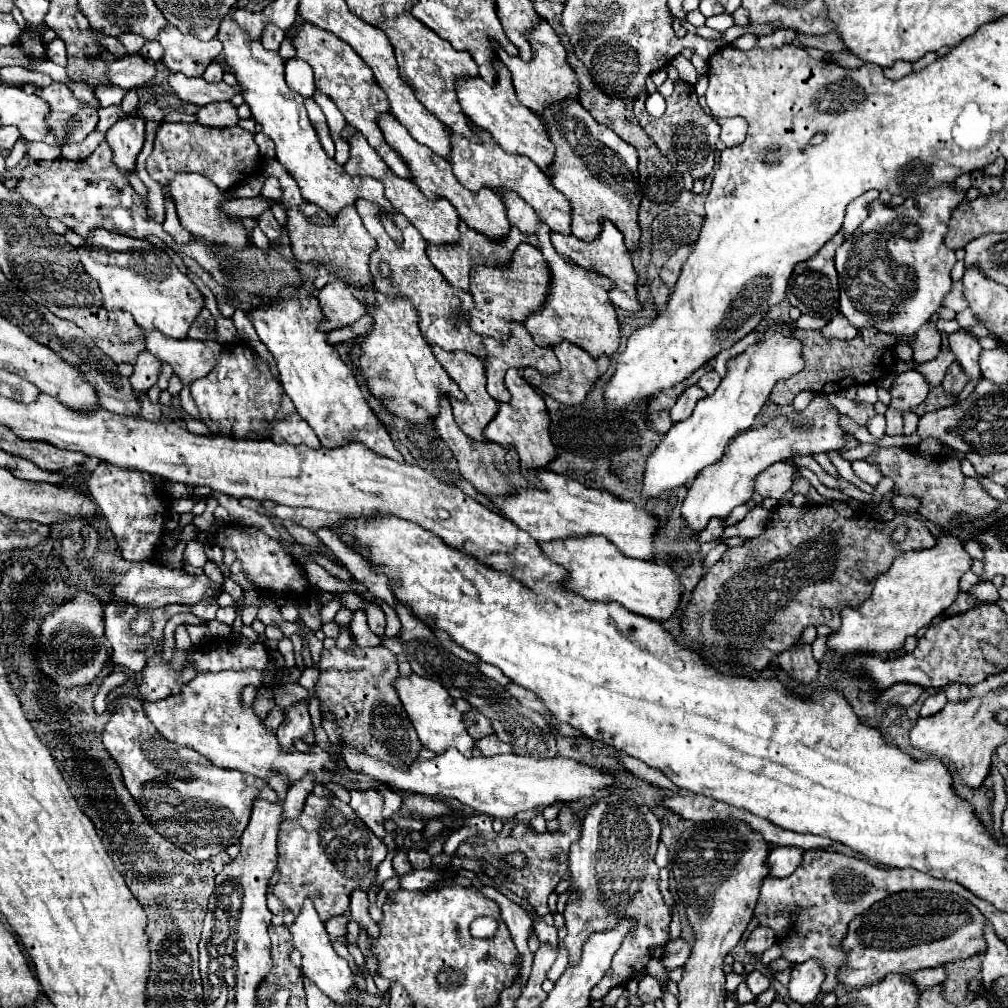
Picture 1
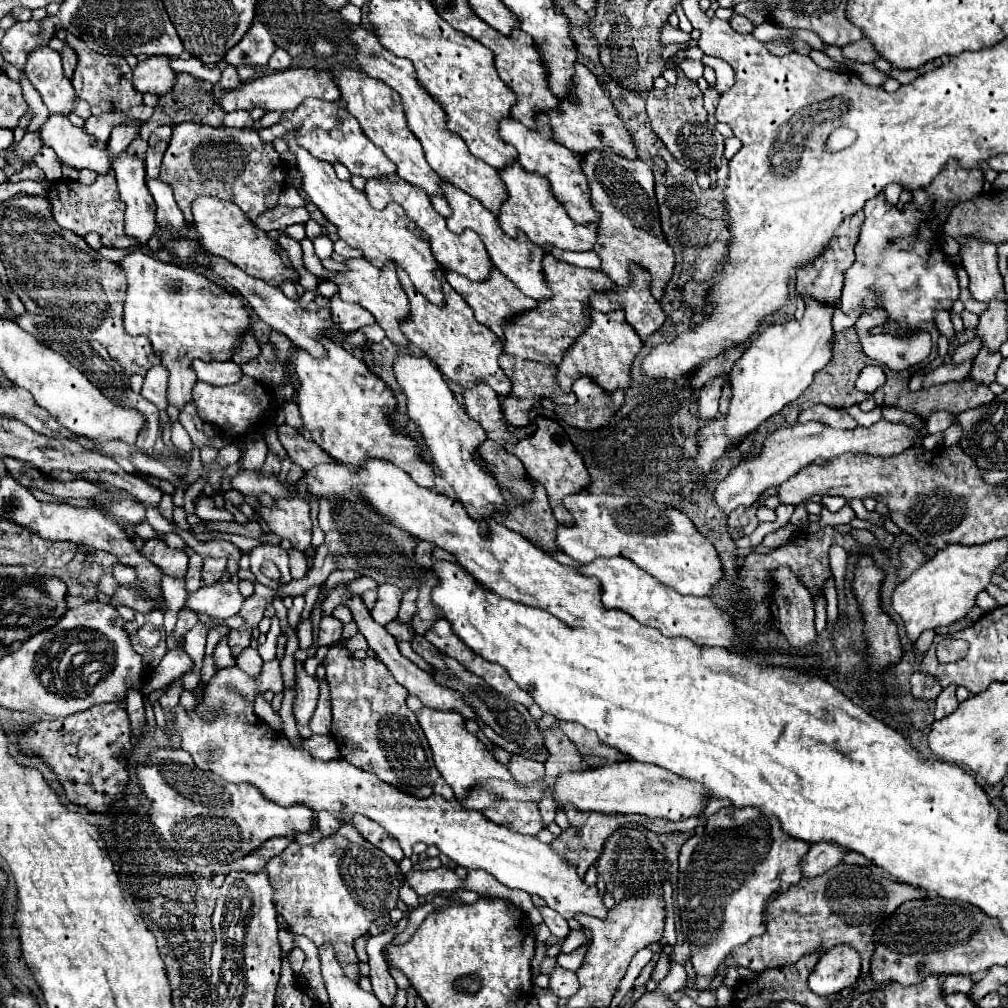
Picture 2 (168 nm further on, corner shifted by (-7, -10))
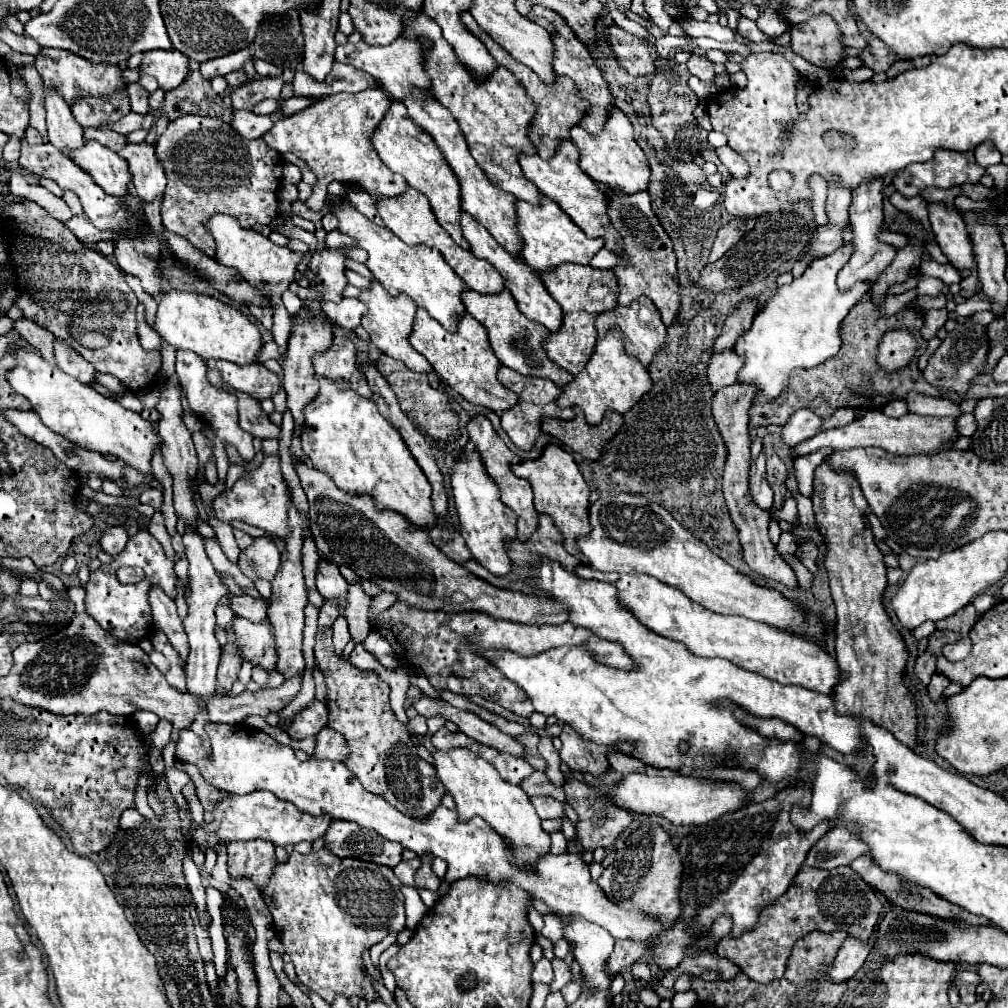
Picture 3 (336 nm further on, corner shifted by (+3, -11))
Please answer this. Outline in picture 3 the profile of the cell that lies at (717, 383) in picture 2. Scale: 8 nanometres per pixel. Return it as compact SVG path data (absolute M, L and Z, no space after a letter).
M733 349L713 355L707 369L707 381L713 393L719 391L721 387L733 385L737 381L737 369L741 369L741 357L737 357Z

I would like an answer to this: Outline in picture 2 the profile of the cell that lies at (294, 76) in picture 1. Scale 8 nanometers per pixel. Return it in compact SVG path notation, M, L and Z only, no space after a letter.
M307 98L291 116L281 120L283 130L271 130L271 128L261 128L259 136L265 142L273 142L277 138L283 138L287 132L297 132L297 140L301 148L307 148L311 156L335 164L341 162L351 174L359 174L363 178L379 178L387 174L395 174L395 164L383 154L381 148L375 148L375 144L361 132L361 126L355 116L347 112L347 106L343 100L325 102L325 100L315 100Z

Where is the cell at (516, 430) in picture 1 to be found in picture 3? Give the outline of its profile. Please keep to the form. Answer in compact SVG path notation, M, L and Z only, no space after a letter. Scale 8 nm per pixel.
M551 443L543 449L543 453L537 459L527 459L527 461L515 463L515 465L511 465L511 471L517 477L523 477L531 483L537 513L547 513L553 519L555 527L559 529L559 533L563 537L563 547L571 555L577 555L575 537L589 533L589 515L587 515L589 487L587 487L583 475L579 473L579 467L573 461L573 457L559 445Z

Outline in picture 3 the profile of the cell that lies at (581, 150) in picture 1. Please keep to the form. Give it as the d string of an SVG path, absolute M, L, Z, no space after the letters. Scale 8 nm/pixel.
M603 187L607 195L607 209L611 225L619 231L625 251L619 255L619 265L611 271L617 277L619 285L619 303L629 305L633 299L647 295L661 313L665 325L673 323L673 317L679 309L679 285L677 285L677 259L669 235L659 225L647 191L623 193L619 187Z

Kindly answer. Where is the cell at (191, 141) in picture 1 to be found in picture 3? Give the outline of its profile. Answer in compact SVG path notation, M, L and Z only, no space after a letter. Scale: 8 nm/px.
M183 115L169 123L165 133L159 137L157 159L167 175L167 189L161 201L161 217L167 231L185 237L193 247L201 249L205 255L213 257L213 239L203 227L209 213L227 213L233 215L243 227L253 227L255 223L269 225L277 217L277 189L281 183L283 157L269 149L263 139L243 139L227 123L211 117Z

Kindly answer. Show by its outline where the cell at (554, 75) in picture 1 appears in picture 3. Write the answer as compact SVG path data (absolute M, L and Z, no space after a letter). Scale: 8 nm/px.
M611 107L607 111L607 121L599 135L591 135L589 131L581 129L579 125L571 127L571 141L579 149L579 167L591 179L595 179L603 185L609 185L609 187L621 187L621 189L625 189L625 193L635 193L635 191L647 189L649 163L633 137L633 127L629 123L627 115L621 109Z

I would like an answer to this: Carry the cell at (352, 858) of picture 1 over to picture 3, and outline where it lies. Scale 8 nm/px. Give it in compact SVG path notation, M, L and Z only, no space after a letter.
M325 847L307 855L293 851L285 863L277 863L267 887L263 887L261 893L265 899L271 899L269 911L273 915L277 937L285 945L285 951L295 965L299 981L319 993L327 1003L333 1001L333 993L345 993L347 997L365 995L367 1001L377 997L373 985L365 979L361 953L365 947L379 943L387 933L401 931L405 927L405 907L399 885L401 881L395 877L393 869L359 861L355 857L341 859Z

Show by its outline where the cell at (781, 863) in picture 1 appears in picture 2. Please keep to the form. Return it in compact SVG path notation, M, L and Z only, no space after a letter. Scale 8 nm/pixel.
M821 842L821 844L813 844L809 854L803 858L803 872L809 878L815 878L823 872L827 872L829 868L841 864L843 856L847 854L847 848L841 848L839 844L831 844L831 842Z

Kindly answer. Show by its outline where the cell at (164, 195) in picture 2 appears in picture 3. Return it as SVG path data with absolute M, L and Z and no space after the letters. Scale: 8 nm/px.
M127 143L119 151L119 157L123 157L129 163L129 171L133 175L133 193L141 201L151 203L155 201L155 197L165 193L167 177L155 157L153 145Z

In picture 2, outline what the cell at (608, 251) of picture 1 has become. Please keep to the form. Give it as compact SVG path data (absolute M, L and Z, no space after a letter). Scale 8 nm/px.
M633 266L631 274L633 274L633 282L629 288L615 286L613 290L593 292L591 306L603 314L613 310L625 310L627 322L633 326L639 338L647 342L649 336L663 326L667 316L659 306L659 302L649 292L651 286L649 272L645 272L639 266Z

